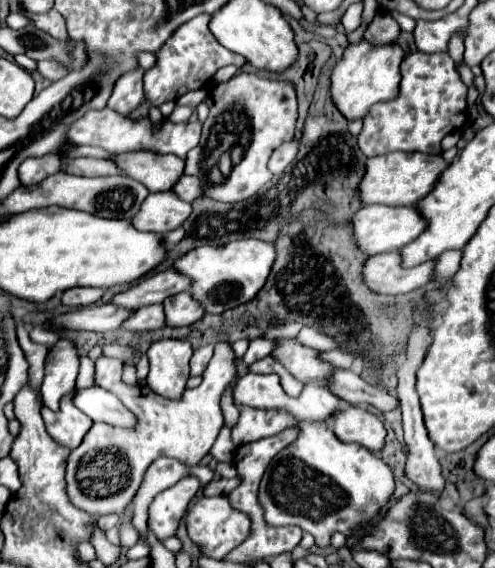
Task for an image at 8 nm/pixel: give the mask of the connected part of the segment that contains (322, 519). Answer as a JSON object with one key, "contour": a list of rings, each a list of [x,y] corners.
{"contour":[[[239,406],[239,420],[233,426],[233,444],[267,438],[279,434],[283,428],[299,428],[299,438],[281,450],[263,474],[259,502],[265,510],[267,524],[295,524],[305,532],[311,532],[317,546],[329,546],[333,532],[351,536],[357,528],[369,524],[395,490],[391,468],[371,450],[339,442],[329,422],[299,422],[287,410],[255,410]]]}

